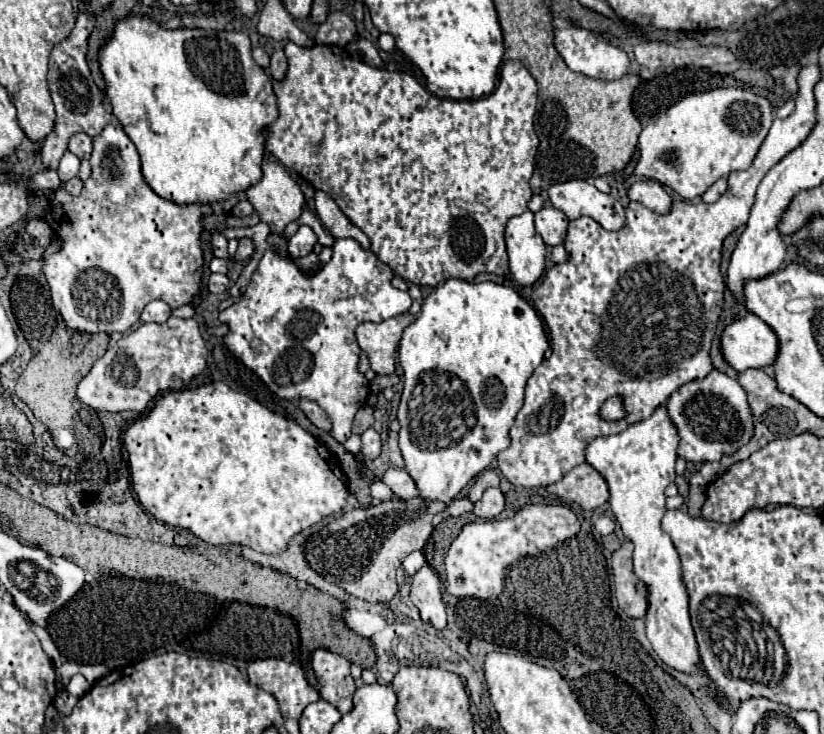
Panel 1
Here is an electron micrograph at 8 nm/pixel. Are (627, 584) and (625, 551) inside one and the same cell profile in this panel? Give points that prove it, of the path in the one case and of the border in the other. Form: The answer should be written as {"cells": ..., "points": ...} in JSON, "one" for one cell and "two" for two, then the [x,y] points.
{"cells":"one","points":[[624,568]]}

